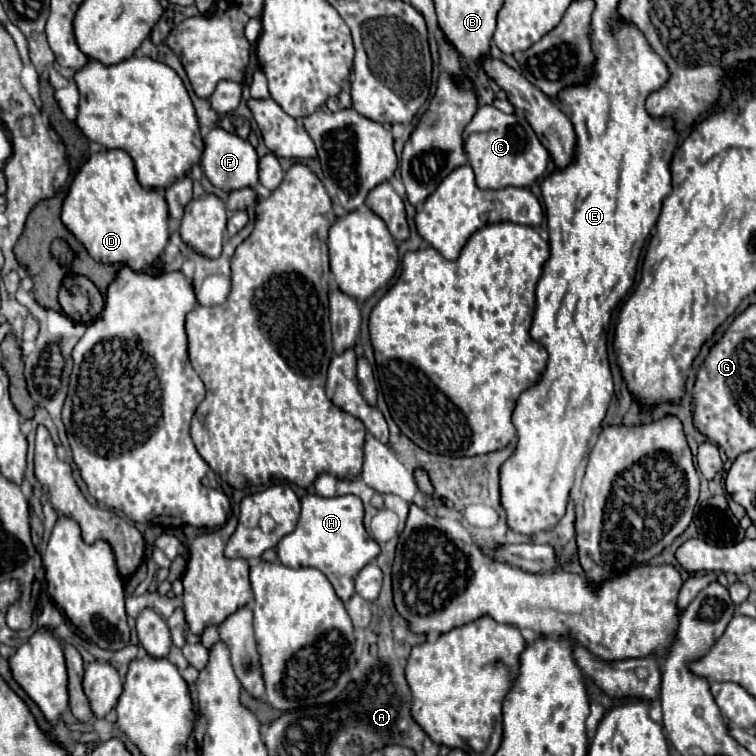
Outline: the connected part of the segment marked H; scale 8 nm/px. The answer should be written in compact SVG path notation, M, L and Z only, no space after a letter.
M308 494L302 498L302 514L294 532L286 534L276 546L278 558L290 568L318 568L334 586L338 598L348 602L354 596L358 572L380 554L380 546L364 530L364 506L358 496L322 498Z

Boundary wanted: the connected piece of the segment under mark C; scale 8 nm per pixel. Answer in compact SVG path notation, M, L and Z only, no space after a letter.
M480 106L476 110L472 122L464 130L464 150L476 174L476 184L492 190L508 186L528 188L544 174L550 158L530 124L526 124L526 118L518 114L504 114L494 106Z

